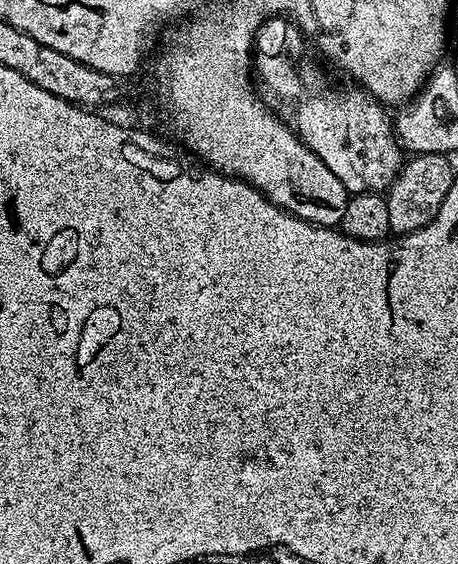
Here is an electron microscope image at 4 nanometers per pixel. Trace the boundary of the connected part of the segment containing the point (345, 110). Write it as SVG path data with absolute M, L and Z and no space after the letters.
M284 17L265 19L264 24L256 30L254 75L258 80L259 94L269 107L278 108L279 114L290 120L291 126L306 144L309 152L320 159L322 165L326 165L326 169L334 173L334 177L338 177L349 196L361 195L367 191L387 192L406 162L406 152L394 134L393 120L384 112L387 110L377 99L369 95L363 87L331 87L327 77L314 64L304 63L301 67L295 67L290 60L283 59L280 56L280 43L296 43L299 39L302 39L300 28Z

